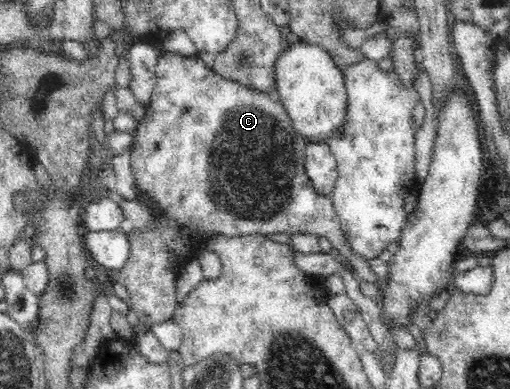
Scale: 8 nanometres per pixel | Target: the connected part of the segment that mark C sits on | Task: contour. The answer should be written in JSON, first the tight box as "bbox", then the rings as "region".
{"bbox":[115,52,379,327],"region":[[[165,52],[158,59],[156,74],[150,102],[136,127],[130,149],[134,183],[140,200],[146,202],[146,197],[151,197],[155,223],[126,234],[130,254],[124,267],[115,271],[115,281],[126,287],[133,312],[142,326],[152,327],[172,320],[178,305],[176,283],[181,263],[192,259],[193,253],[203,251],[209,238],[276,233],[326,237],[331,241],[334,254],[351,266],[361,280],[379,285],[368,260],[354,254],[348,246],[331,197],[318,195],[311,186],[305,165],[307,141],[297,133],[276,97],[223,78],[213,68],[205,66],[197,55]]]}

